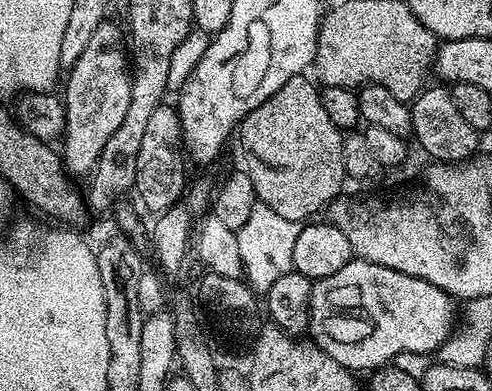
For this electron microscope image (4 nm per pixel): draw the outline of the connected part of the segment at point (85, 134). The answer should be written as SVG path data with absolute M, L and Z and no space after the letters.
M106 21L95 29L87 49L67 73L63 106L65 108L65 151L63 162L70 176L88 176L97 165L97 158L111 138L111 133L119 129L127 105L131 105L131 63L127 58L127 47L121 44L121 31L112 21Z

